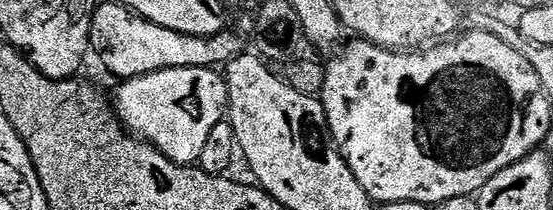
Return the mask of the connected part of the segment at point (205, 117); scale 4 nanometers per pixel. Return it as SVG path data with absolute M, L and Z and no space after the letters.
M167 69L154 71L150 75L129 77L114 96L116 116L124 122L125 129L139 135L148 144L153 145L162 155L166 155L179 165L195 166L202 155L202 146L206 143L206 135L214 127L214 123L225 120L228 107L228 83L223 76L219 77L216 69Z

